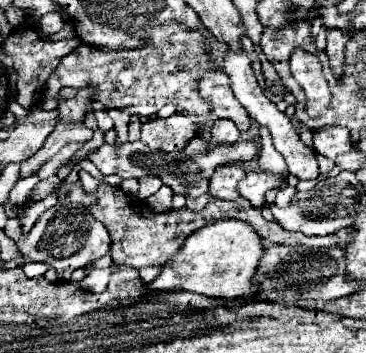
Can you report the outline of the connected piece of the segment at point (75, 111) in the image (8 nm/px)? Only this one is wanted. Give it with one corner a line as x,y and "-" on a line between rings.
93,87
79,91
73,99
59,99
57,103
57,113
61,123
57,123
57,127
53,129
53,135
49,135
49,139
45,141
45,145
41,147
41,151
37,151
29,161
21,163
21,177
29,177
33,175
45,161
49,161
61,147
65,147
71,141
87,141
91,139
93,131
87,129
81,119
87,113
87,107
93,103
93,95
97,91
93,91

